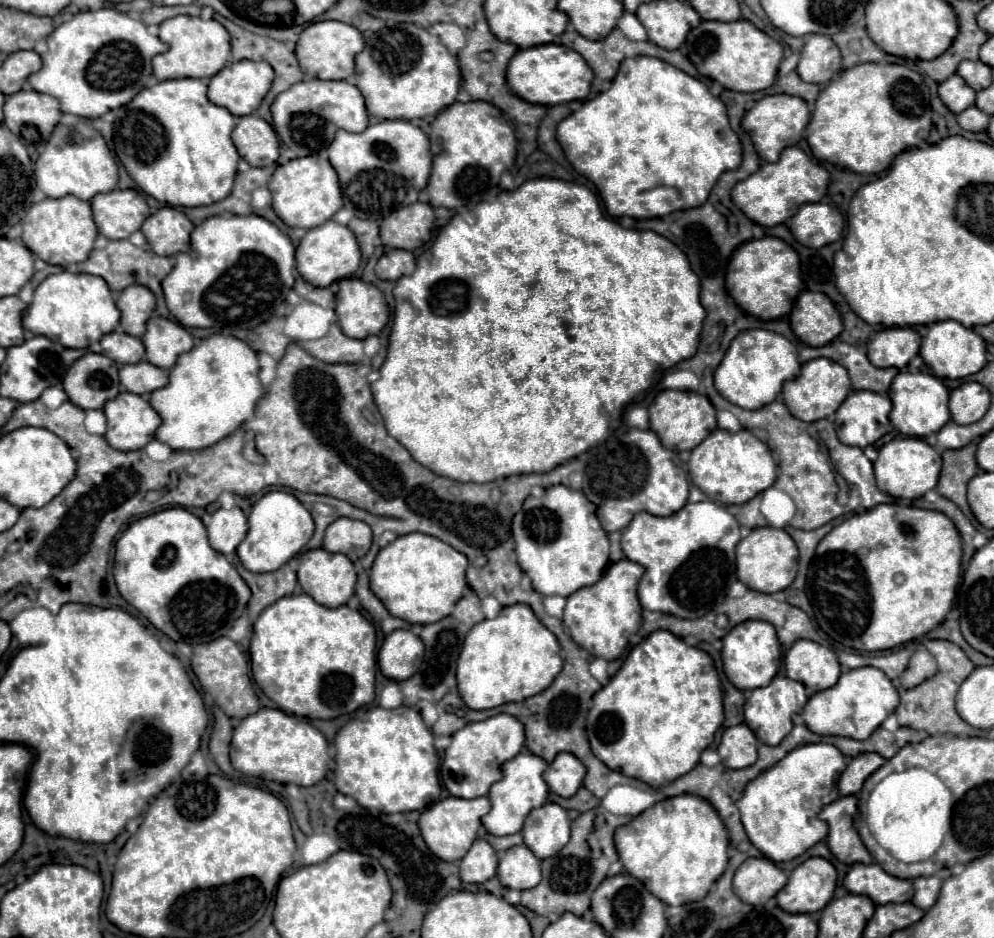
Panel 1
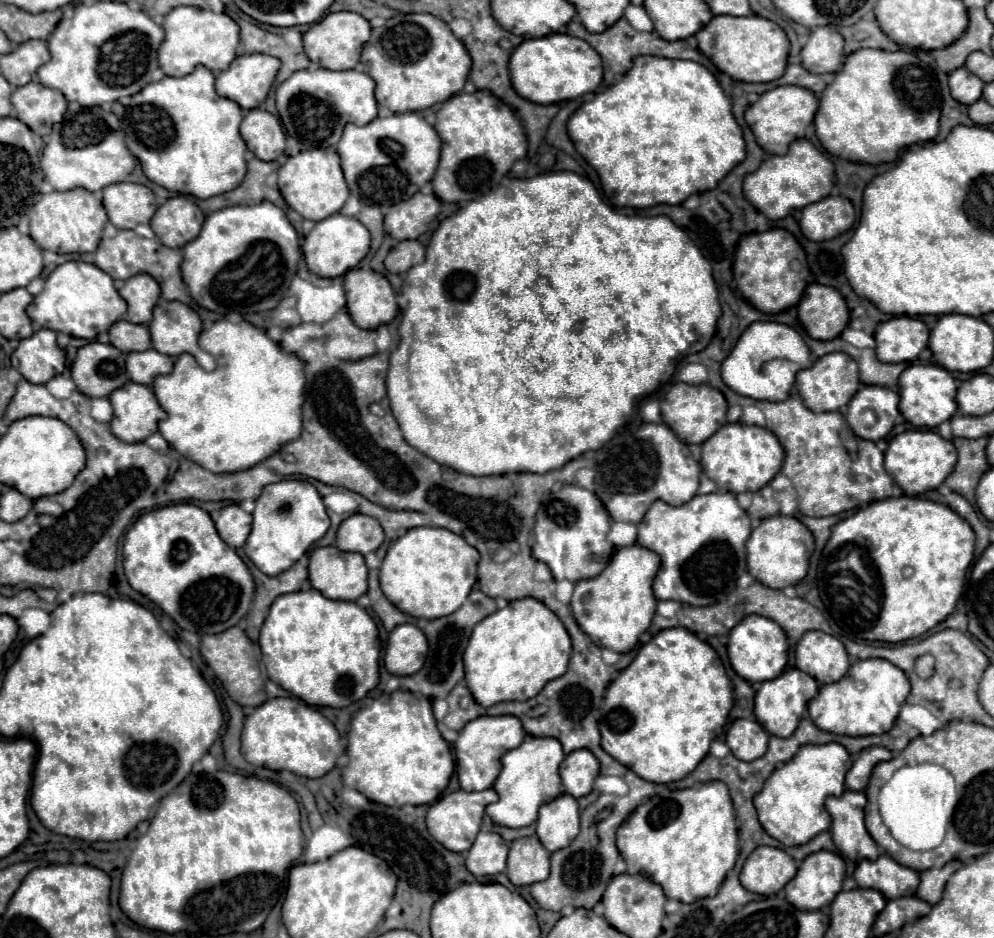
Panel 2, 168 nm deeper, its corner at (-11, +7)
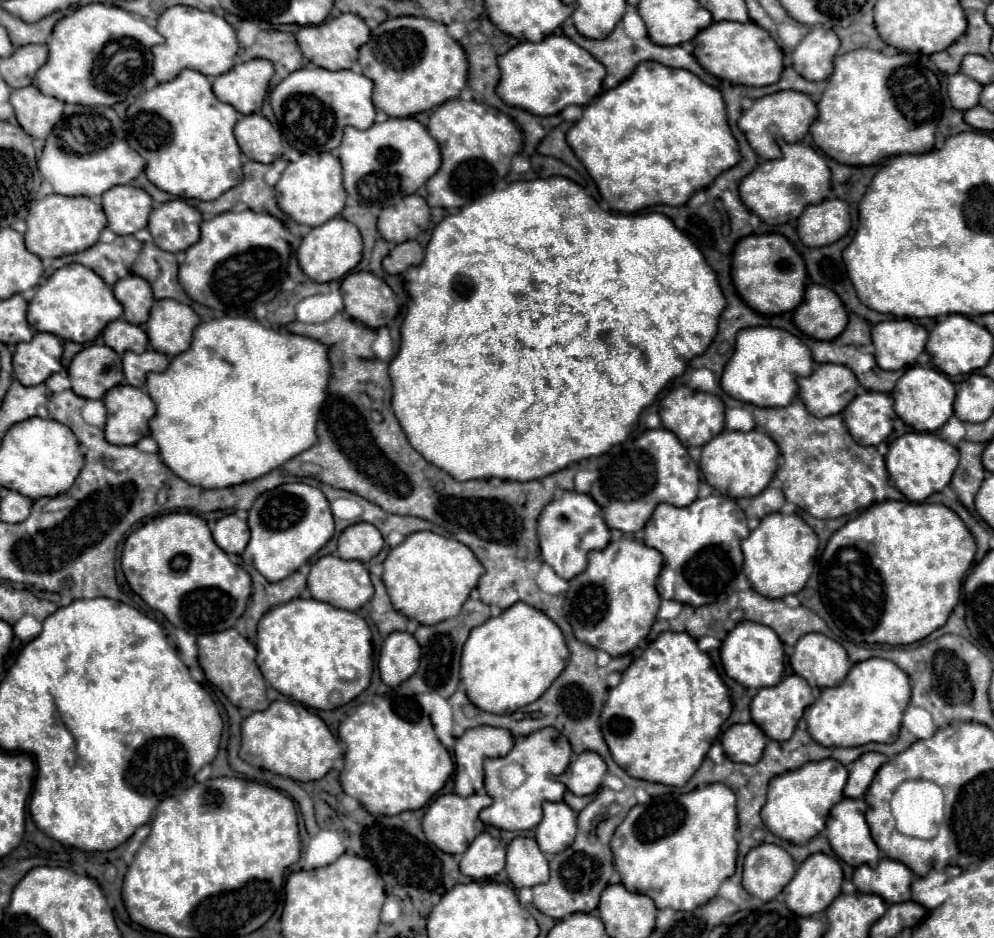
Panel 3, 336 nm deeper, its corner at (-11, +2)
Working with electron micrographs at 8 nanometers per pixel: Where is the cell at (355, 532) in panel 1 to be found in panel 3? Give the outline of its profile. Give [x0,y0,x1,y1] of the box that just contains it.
[338,523,384,563]

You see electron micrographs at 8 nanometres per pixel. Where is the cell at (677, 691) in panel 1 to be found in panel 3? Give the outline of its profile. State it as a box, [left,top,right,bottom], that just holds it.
[600,631,732,787]

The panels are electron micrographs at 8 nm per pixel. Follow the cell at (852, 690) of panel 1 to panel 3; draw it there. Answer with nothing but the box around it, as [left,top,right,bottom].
[804,659,910,747]

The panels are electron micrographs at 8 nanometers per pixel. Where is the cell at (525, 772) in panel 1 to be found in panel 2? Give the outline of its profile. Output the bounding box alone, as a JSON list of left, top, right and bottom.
[486,736,564,828]

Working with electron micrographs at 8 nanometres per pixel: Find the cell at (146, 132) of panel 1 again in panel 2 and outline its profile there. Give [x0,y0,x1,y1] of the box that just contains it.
[122,66,246,198]

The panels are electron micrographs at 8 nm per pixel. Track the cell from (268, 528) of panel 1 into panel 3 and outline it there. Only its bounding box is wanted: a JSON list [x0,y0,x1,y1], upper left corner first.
[242,483,334,583]

